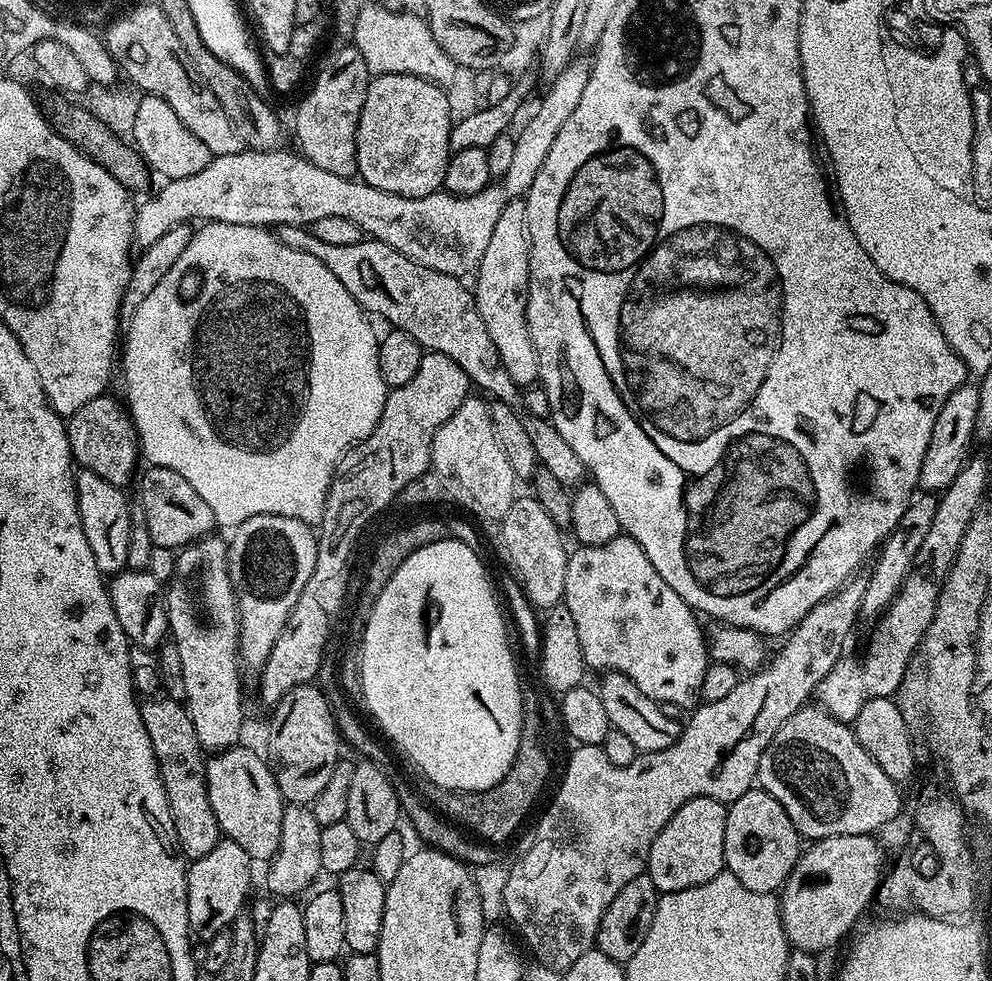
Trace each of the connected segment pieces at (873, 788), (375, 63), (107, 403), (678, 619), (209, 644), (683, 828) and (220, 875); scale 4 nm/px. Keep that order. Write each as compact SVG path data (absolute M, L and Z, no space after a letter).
M819 706L799 708L786 718L786 722L782 722L782 730L778 730L764 748L756 779L759 787L778 798L782 810L790 814L790 822L794 822L796 831L808 842L838 834L871 836L879 833L879 828L886 827L900 812L901 785L890 779L886 770L882 770L882 766L878 766L878 762L862 750L862 742L858 742L855 731L849 725L836 720Z
M379 2L365 3L358 14L358 22L354 26L351 43L362 54L362 58L366 58L366 66L372 76L410 74L441 86L451 85L454 81L454 72L457 65L447 56L442 47L438 46L438 42L434 40L434 34L431 33L427 19L422 16L414 16L412 12L386 10Z
M111 394L86 402L82 410L67 417L66 427L73 461L81 469L98 474L98 478L106 478L106 482L117 486L127 485L127 480L137 475L136 459L139 461L142 453L136 425L127 407L121 401L119 404Z
M627 534L616 536L602 546L580 546L568 557L566 586L562 602L574 614L578 642L582 642L582 658L589 669L621 672L657 703L674 702L684 710L700 700L702 678L710 663L706 632L696 619L697 613L654 570L650 558Z
M209 534L203 540L187 545L177 556L180 557L176 560L176 573L172 576L172 584L170 580L166 588L170 640L176 644L182 658L183 681L186 684L186 696L182 702L190 714L190 722L194 722L194 734L198 734L198 742L205 753L215 754L237 747L244 732L240 611L236 605L236 587L228 573L228 545L216 534Z
M699 796L688 800L662 826L654 838L648 855L646 874L654 882L657 893L690 890L710 882L710 878L725 871L724 843L726 842L726 805L721 800Z
M222 838L206 858L198 858L187 865L188 870L188 926L204 942L231 929L237 916L245 911L248 891L252 888L254 861L238 842Z

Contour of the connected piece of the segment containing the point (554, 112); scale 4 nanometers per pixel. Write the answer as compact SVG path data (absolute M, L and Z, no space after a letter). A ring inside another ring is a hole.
M572 59L568 66L547 85L548 93L540 100L540 109L524 124L520 133L515 133L514 158L510 170L498 182L493 182L483 188L478 194L469 196L452 196L443 190L423 196L422 198L402 198L398 194L390 194L364 183L359 178L330 174L330 170L322 170L314 162L310 162L299 151L285 150L261 151L245 150L238 154L213 156L206 170L198 170L198 174L190 174L190 178L178 178L161 183L160 192L156 192L144 205L136 208L133 241L141 249L149 248L166 230L176 224L188 224L192 219L196 222L215 222L217 224L254 224L257 226L279 226L282 224L302 224L310 226L318 222L318 218L350 218L354 226L360 228L365 237L386 242L394 250L406 254L414 262L426 266L430 270L438 270L442 274L467 277L480 267L480 260L486 254L486 246L490 246L490 238L494 235L494 225L498 217L511 200L521 199L527 193L528 187L534 182L538 170L542 170L542 162L546 162L546 154L550 154L550 146L554 146L554 138L558 138L558 130L562 130L566 118L574 114L578 102L582 98L582 90L586 90L586 82L590 82L592 65L586 59Z

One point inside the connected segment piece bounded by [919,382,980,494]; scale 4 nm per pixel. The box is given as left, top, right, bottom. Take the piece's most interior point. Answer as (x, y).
(954, 431)

